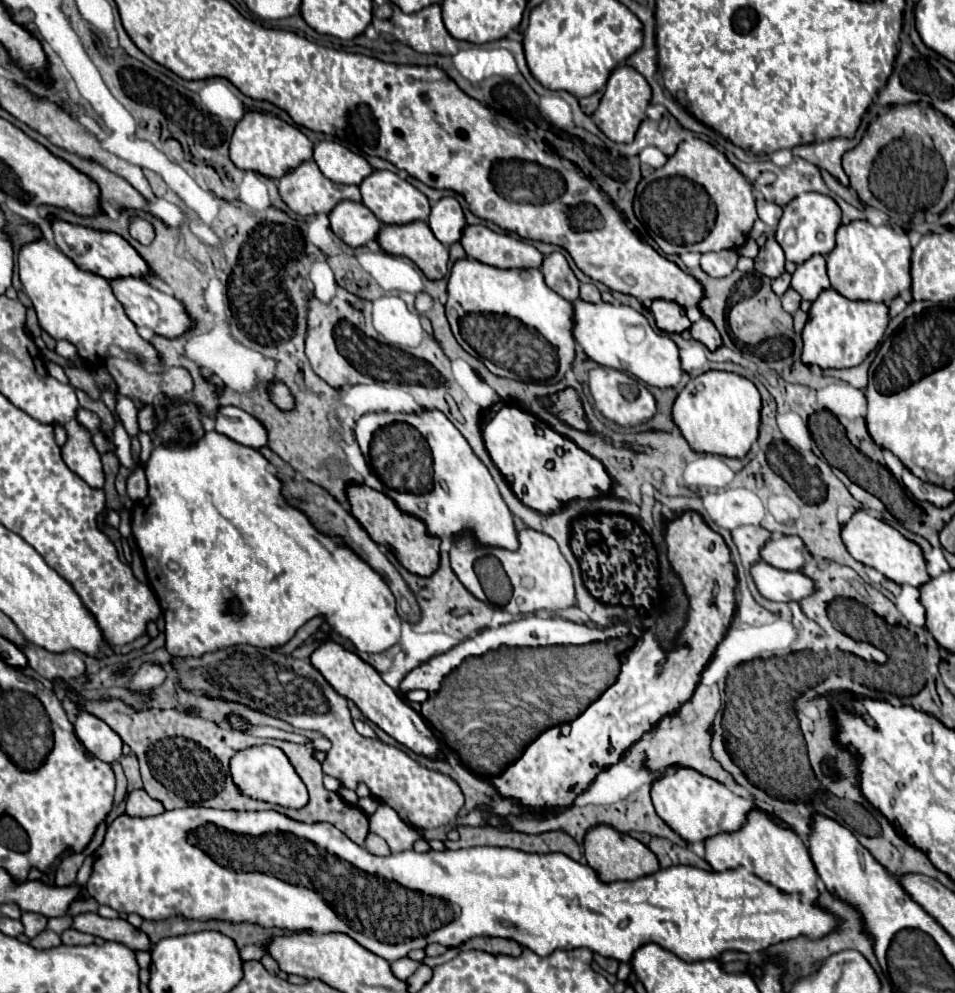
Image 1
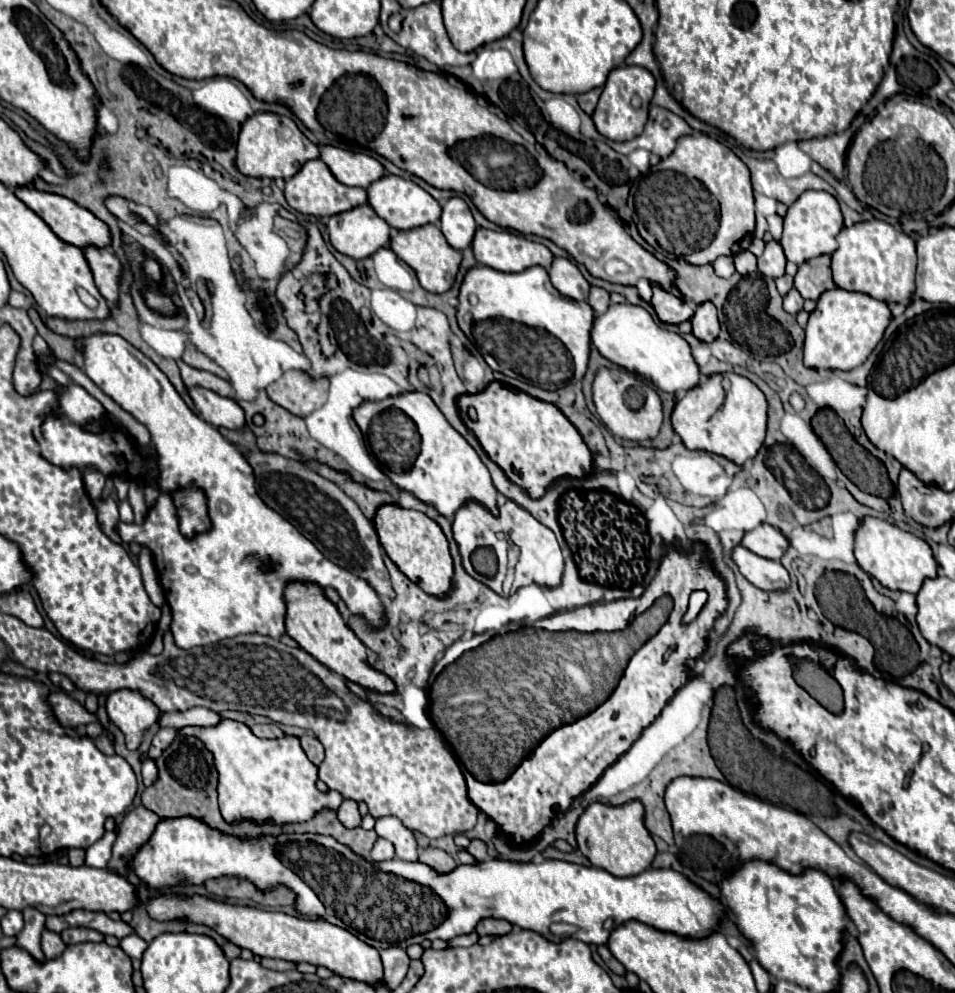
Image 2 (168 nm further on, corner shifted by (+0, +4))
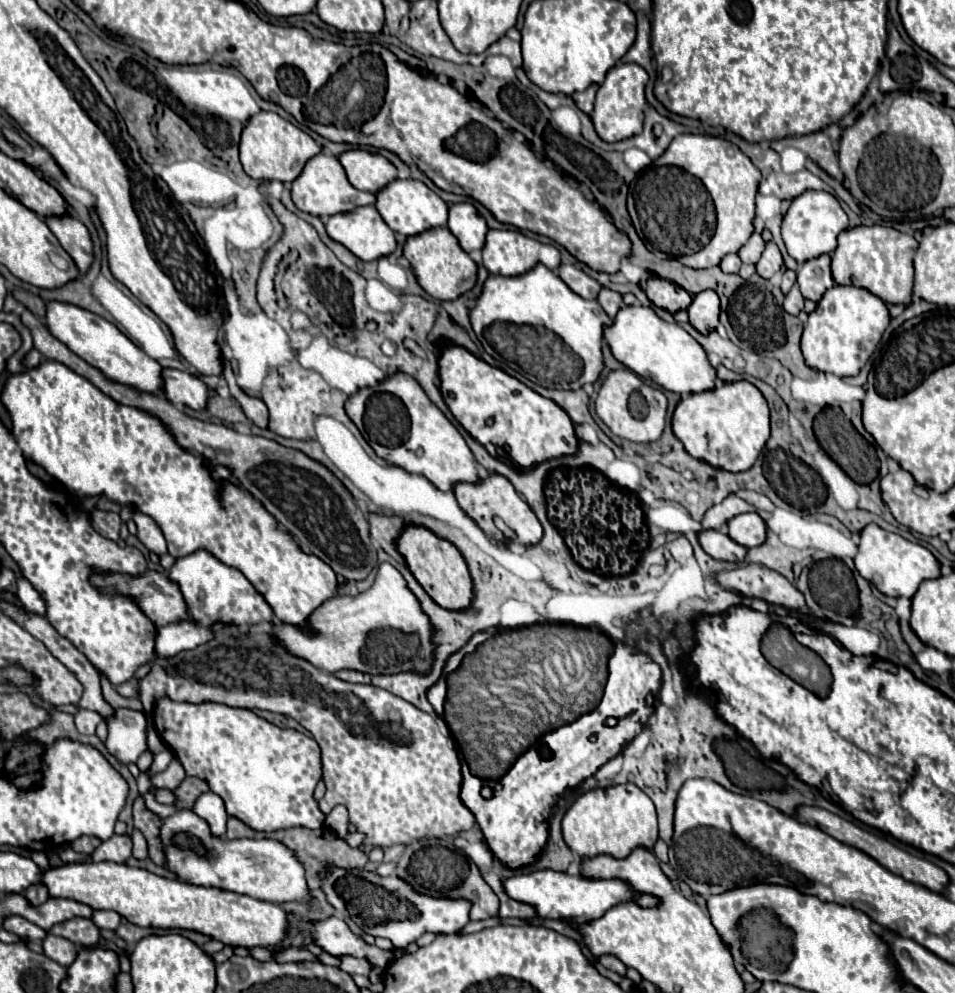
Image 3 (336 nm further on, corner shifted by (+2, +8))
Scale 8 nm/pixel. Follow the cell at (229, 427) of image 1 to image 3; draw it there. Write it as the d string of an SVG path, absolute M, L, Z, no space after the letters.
M164 369L162 377L164 377L166 397L174 405L184 403L196 411L202 411L208 407L210 391L198 377L188 375L186 371L176 371L176 369Z

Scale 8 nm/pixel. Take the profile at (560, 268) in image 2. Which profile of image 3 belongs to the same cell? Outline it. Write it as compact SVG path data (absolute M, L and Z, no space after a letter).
M570 263L560 265L558 275L576 295L580 295L584 299L596 299L596 295L600 291L600 285L592 277L588 277L584 271L580 271L578 267L574 267Z

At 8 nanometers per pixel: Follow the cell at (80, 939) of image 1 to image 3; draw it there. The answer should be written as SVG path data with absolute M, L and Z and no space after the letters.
M70 919L70 921L58 923L50 929L50 933L58 935L58 937L64 937L64 939L72 941L78 947L96 945L102 939L100 929L90 919Z

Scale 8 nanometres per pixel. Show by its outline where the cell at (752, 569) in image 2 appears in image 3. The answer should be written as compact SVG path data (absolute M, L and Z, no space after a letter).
M704 529L704 531L698 533L698 537L700 537L702 549L704 549L710 557L714 557L714 559L718 559L718 561L742 563L744 557L746 557L746 553L748 553L746 547L738 545L736 541L732 541L732 539L730 539L726 533L722 533L722 531Z

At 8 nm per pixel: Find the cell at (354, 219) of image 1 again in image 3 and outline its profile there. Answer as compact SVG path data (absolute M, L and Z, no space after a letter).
M368 205L368 207L356 207L354 211L348 211L348 213L332 215L328 219L326 231L328 231L328 235L334 241L338 241L340 245L344 245L348 251L352 251L362 261L374 261L378 257L390 255L394 251L394 247L396 247L394 231L384 223L384 219L380 217L380 213L372 205Z

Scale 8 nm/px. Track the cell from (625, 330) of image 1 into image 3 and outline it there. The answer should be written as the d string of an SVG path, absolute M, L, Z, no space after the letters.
M624 305L618 311L618 315L614 317L612 325L604 327L604 339L606 339L612 355L620 363L624 363L628 369L632 369L642 379L650 379L650 381L654 381L656 385L660 385L660 387L664 387L668 391L674 391L674 393L700 393L700 391L706 391L706 389L714 387L716 371L708 363L702 345L696 339L692 339L678 323L666 323L666 321L662 321L650 307Z

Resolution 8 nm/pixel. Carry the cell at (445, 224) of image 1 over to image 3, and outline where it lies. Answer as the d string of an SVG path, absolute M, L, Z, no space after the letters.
M454 203L448 209L448 229L458 239L460 247L470 253L482 249L484 235L488 231L484 217L478 215L472 203Z

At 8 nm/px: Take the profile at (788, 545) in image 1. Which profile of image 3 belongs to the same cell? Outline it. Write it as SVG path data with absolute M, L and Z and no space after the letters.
M742 513L728 523L728 535L744 547L758 547L766 541L766 523L758 513Z

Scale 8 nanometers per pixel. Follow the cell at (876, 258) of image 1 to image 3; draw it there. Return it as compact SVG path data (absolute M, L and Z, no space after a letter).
M858 225L838 235L838 247L832 255L832 277L838 285L856 285L868 289L884 303L910 303L914 267L912 257L918 241L884 225Z

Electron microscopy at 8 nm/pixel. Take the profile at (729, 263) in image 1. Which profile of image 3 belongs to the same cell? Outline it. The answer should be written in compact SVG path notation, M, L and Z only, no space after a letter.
M726 255L726 257L720 261L720 269L722 269L724 273L738 273L740 265L742 265L742 261L740 261L738 255Z

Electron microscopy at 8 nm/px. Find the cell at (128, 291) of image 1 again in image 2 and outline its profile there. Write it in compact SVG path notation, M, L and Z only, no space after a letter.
M88 245L82 249L84 259L88 261L88 267L94 275L94 283L100 291L100 295L114 305L118 301L118 277L120 277L120 261L112 253L110 247L94 247Z

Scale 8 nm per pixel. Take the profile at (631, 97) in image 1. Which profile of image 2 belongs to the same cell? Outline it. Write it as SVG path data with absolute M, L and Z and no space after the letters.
M622 65L616 67L602 89L600 101L596 105L596 111L592 115L592 121L600 135L612 141L630 141L638 137L644 129L644 123L648 119L648 107L650 99L654 95L654 77L648 69L636 67L636 65Z

